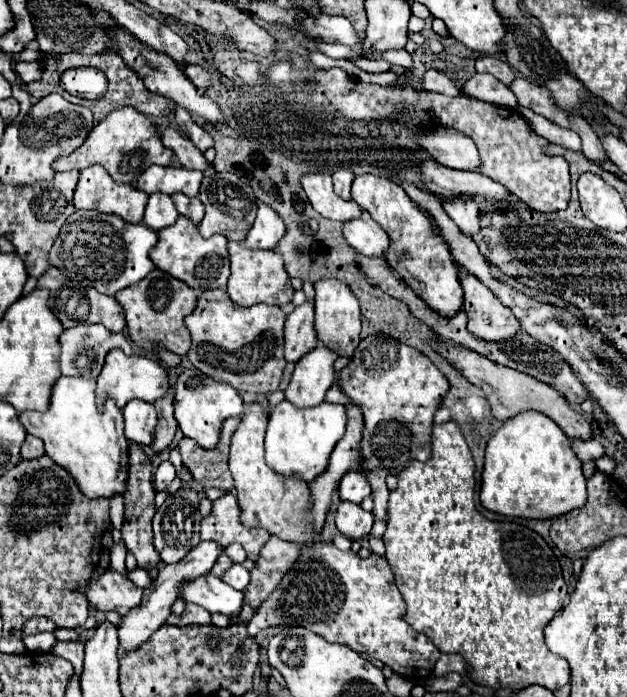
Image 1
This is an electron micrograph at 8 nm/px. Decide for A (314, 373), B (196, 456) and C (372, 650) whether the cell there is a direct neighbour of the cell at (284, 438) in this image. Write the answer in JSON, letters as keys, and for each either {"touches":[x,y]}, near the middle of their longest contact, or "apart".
{"A":{"touches":[302,407]},"B":"apart","C":{"touches":[269,466]}}

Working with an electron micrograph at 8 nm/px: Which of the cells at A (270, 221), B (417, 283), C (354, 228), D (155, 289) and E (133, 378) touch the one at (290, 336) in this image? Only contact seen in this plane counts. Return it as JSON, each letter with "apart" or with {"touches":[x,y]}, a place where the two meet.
{"A":"apart","B":"apart","C":"apart","D":"apart","E":"apart"}

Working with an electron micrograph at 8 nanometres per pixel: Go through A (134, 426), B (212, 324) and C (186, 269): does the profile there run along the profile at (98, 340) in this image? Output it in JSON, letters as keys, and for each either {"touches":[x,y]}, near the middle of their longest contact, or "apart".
{"A":"apart","B":"apart","C":"apart"}

